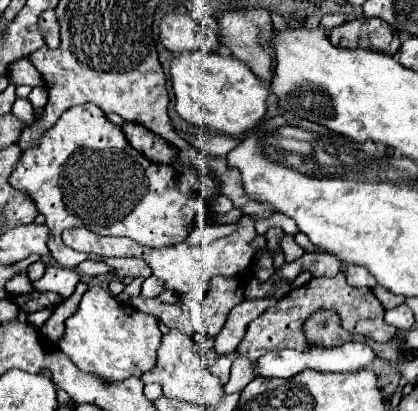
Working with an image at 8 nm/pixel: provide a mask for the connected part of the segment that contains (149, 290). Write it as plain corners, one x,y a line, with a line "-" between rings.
148,277
144,283
142,283
142,295
144,297
156,297
164,291
164,287
160,285
160,281
156,281
154,277

